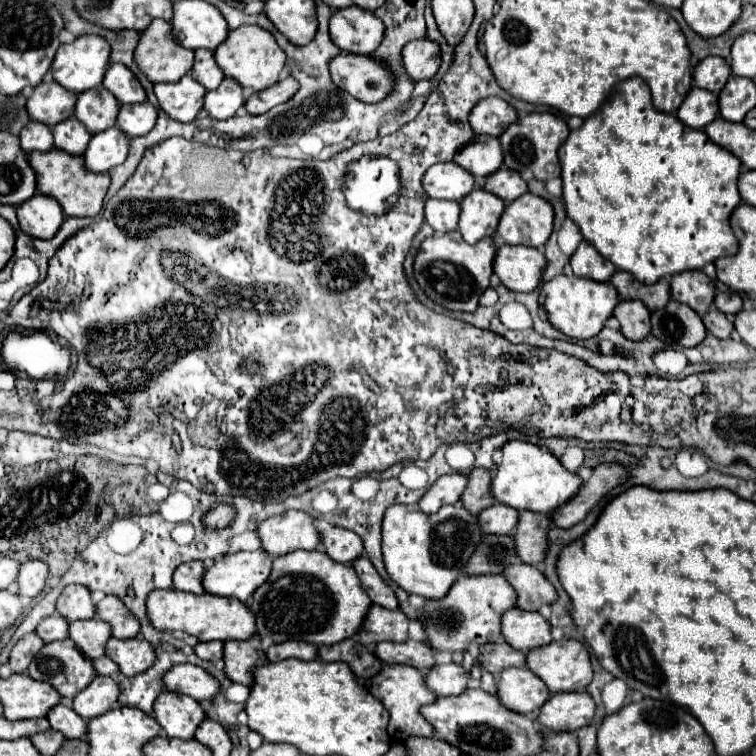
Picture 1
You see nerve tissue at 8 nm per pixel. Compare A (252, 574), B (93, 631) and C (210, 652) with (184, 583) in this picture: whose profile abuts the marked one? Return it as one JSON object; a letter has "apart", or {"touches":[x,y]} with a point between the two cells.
{"A":{"touches":[201,580]},"B":"apart","C":"apart"}

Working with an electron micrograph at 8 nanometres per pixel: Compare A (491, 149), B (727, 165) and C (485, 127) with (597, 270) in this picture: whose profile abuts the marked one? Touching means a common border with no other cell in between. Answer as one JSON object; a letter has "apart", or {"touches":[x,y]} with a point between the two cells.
{"A":"apart","B":{"touches":[600,254]},"C":"apart"}

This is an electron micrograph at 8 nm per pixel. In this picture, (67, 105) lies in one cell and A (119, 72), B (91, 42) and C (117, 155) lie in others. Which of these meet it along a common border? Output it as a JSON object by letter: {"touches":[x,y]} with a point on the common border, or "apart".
{"A":"apart","B":{"touches":[61,85]},"C":"apart"}

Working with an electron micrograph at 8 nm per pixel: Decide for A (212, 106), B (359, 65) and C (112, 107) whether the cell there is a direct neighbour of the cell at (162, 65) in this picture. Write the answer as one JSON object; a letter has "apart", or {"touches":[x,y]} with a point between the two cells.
{"A":"apart","B":"apart","C":"apart"}

